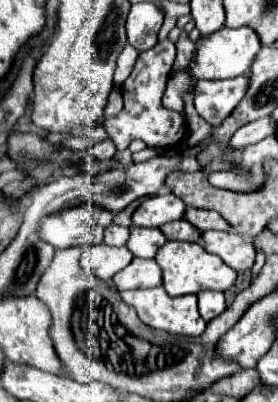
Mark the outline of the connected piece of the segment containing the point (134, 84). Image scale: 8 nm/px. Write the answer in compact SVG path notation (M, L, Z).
M164 40L158 42L154 48L142 52L136 60L136 66L130 74L130 80L122 84L122 98L124 98L124 108L104 120L104 130L108 132L110 140L116 146L116 152L122 152L130 146L132 140L144 140L150 148L174 148L178 146L186 134L186 120L178 112L170 112L162 106L162 96L166 90L164 82L158 82L158 74L168 74L172 64L168 64L166 58L170 58L168 50L174 48L174 42Z

